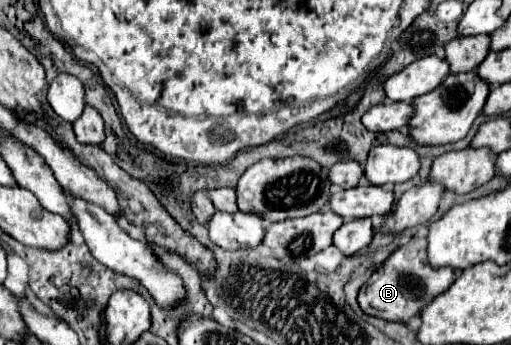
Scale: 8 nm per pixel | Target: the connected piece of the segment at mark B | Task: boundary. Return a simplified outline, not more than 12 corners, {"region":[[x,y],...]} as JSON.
{"region":[[411,238],[359,290],[365,314],[407,322],[445,292],[453,270],[429,270]]}

